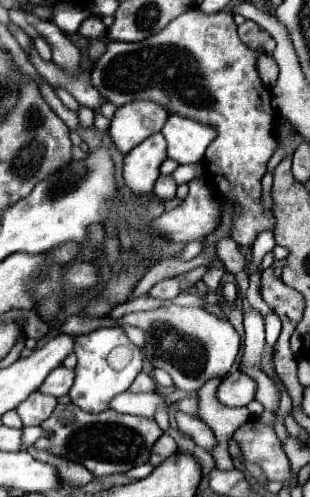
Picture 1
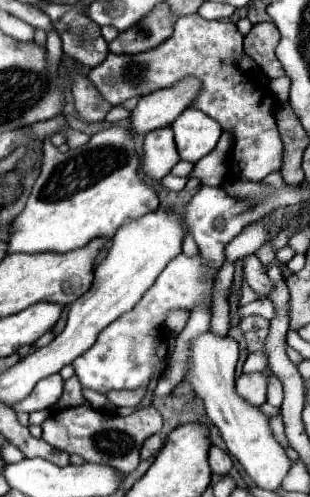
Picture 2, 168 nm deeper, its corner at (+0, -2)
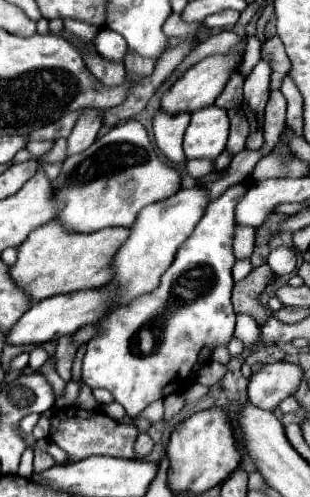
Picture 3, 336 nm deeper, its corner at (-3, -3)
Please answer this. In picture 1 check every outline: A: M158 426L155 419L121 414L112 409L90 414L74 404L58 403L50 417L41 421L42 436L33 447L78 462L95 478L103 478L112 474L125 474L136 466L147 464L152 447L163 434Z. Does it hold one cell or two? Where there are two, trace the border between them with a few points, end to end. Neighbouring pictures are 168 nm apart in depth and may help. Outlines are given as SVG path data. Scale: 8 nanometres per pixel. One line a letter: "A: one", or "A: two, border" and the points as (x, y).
A: one

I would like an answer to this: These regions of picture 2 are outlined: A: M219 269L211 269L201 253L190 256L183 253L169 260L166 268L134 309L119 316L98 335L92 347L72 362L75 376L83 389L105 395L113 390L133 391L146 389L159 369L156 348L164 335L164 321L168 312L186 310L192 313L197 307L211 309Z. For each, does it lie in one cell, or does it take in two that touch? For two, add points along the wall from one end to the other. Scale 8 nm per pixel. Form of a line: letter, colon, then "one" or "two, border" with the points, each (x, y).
A: one

